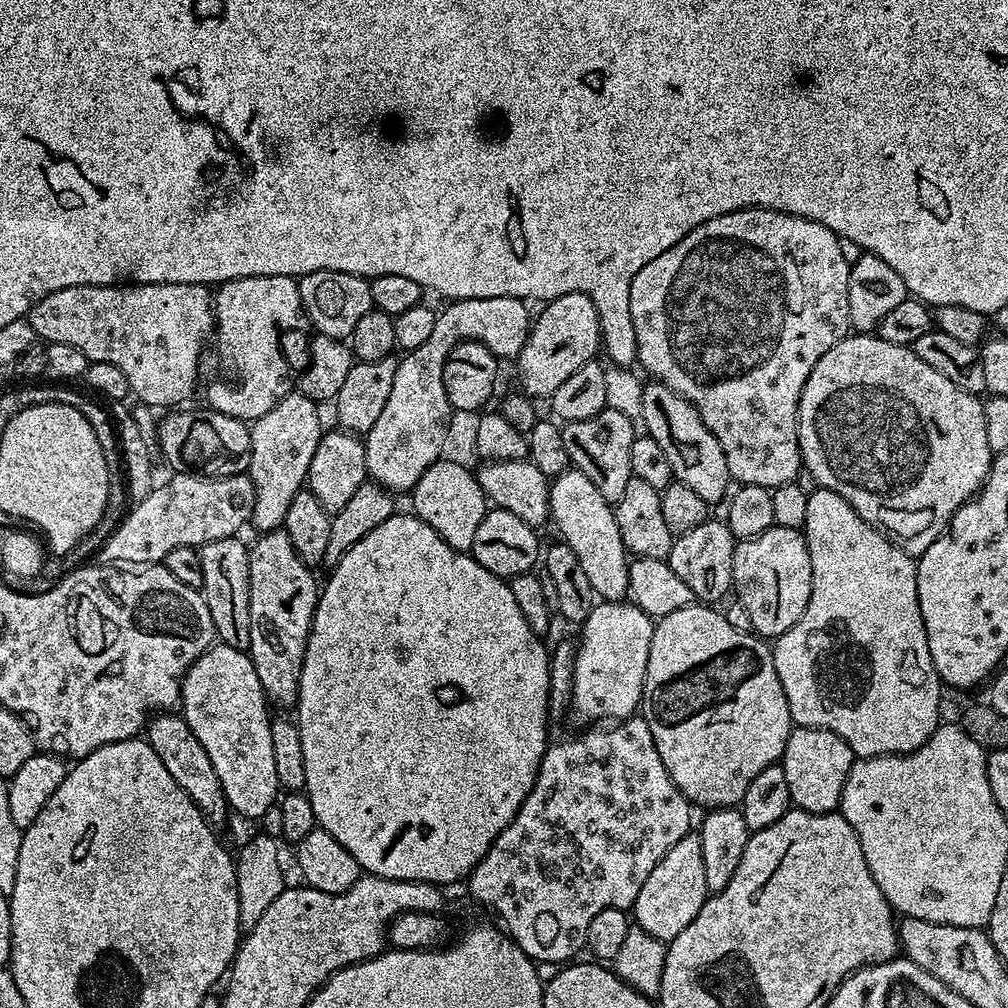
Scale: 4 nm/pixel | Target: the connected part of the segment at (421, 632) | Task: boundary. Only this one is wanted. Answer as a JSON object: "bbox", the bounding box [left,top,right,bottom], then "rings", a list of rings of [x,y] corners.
{"bbox":[294,514,550,886],"rings":[[[397,514],[386,518],[386,522],[382,522],[382,526],[374,526],[374,530],[370,530],[370,534],[366,534],[366,538],[354,542],[354,546],[350,546],[350,550],[346,550],[346,554],[342,554],[336,567],[327,573],[328,581],[325,584],[323,581],[322,587],[319,589],[316,613],[308,635],[308,645],[302,662],[300,697],[296,700],[294,716],[300,725],[302,734],[302,758],[306,758],[306,782],[303,791],[308,797],[310,806],[314,806],[314,818],[317,825],[326,829],[330,834],[334,834],[334,838],[338,838],[338,842],[342,842],[342,846],[346,846],[346,850],[350,850],[350,854],[354,854],[354,862],[358,862],[360,869],[369,876],[381,876],[387,880],[421,880],[427,884],[445,886],[444,884],[452,884],[455,880],[463,881],[472,873],[474,866],[488,853],[490,846],[498,838],[498,834],[502,834],[502,830],[506,830],[506,826],[510,826],[514,814],[518,814],[522,802],[526,802],[526,794],[530,794],[530,790],[534,786],[544,751],[548,749],[550,743],[550,737],[548,737],[550,652],[547,647],[544,649],[545,641],[536,636],[534,630],[530,630],[530,626],[526,626],[526,618],[522,618],[522,610],[518,610],[518,602],[514,602],[512,585],[505,577],[495,576],[493,572],[486,570],[486,566],[478,563],[468,552],[458,552],[451,548],[433,528],[426,526],[426,522],[422,522],[415,514],[407,515]]]}

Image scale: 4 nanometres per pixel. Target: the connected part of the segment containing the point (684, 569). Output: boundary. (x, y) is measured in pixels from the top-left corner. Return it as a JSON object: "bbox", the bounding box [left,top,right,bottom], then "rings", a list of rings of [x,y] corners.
{"bbox":[668,518,737,602],"rings":[[[709,518],[702,522],[702,526],[694,526],[694,530],[686,530],[686,534],[673,539],[668,566],[689,586],[697,601],[716,602],[712,600],[720,600],[733,591],[732,563],[737,543],[723,519]]]}

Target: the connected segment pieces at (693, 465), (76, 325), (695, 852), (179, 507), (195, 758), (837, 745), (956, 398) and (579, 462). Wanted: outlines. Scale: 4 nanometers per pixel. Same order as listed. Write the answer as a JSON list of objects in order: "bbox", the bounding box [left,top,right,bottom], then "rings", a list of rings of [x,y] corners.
[{"bbox":[642,382,730,506],"rings":[[[659,382],[645,383],[642,394],[642,418],[646,418],[648,435],[654,438],[654,442],[658,442],[659,448],[666,454],[672,467],[672,475],[679,483],[690,486],[690,490],[694,490],[694,494],[698,494],[698,498],[702,498],[709,506],[716,506],[720,499],[721,503],[729,495],[730,477],[726,466],[726,454],[722,450],[722,446],[718,446],[718,438],[714,438],[714,434],[710,434],[706,422],[702,422],[698,410],[694,410],[690,401],[682,398],[664,384]]]},{"bbox":[27,282,214,410],"rings":[[[117,282],[114,284],[99,284],[98,286],[66,286],[66,290],[54,290],[46,294],[32,309],[28,311],[27,320],[30,326],[34,326],[37,337],[48,344],[66,342],[70,346],[75,346],[77,350],[82,350],[86,354],[89,362],[97,364],[106,362],[110,366],[118,366],[122,374],[126,374],[129,393],[133,397],[137,396],[144,404],[149,404],[152,408],[168,410],[173,406],[180,406],[183,400],[188,400],[192,396],[192,391],[196,388],[196,375],[200,372],[200,355],[204,352],[204,343],[211,341],[214,336],[214,296],[205,285],[202,284],[137,284],[135,282]]]},{"bbox":[630,834,709,942],"rings":[[[689,834],[674,842],[674,846],[666,850],[662,862],[650,870],[650,878],[646,878],[642,890],[638,890],[638,898],[630,912],[639,931],[667,942],[678,938],[678,934],[698,918],[698,910],[702,910],[709,895],[706,869],[702,863],[702,842],[699,835]]]},{"bbox":[98,474,254,566],"rings":[[[176,474],[164,485],[153,487],[146,498],[135,501],[127,509],[124,520],[110,534],[103,546],[100,547],[98,560],[109,566],[147,566],[164,561],[166,554],[178,546],[191,546],[199,549],[202,544],[209,544],[227,536],[235,536],[243,524],[247,525],[254,510],[254,482],[247,474],[238,476],[197,476],[195,474]]]},{"bbox":[146,710,230,826],"rings":[[[168,710],[153,715],[146,725],[146,739],[154,754],[162,758],[162,766],[170,770],[170,778],[174,778],[174,782],[178,782],[178,786],[182,786],[186,794],[190,794],[194,806],[202,810],[205,818],[213,825],[220,826],[230,816],[228,799],[222,790],[222,782],[218,782],[218,773],[210,763],[210,757],[206,755],[206,750],[202,750],[202,742],[194,738],[194,730],[190,730],[183,715],[173,714]]]},{"bbox":[782,727,853,814],"rings":[[[793,727],[782,757],[793,805],[810,814],[837,811],[853,759],[850,746],[838,734],[825,728]]]},{"bbox":[796,334,994,558],"rings":[[[849,334],[830,346],[822,358],[818,358],[818,366],[810,370],[810,378],[806,378],[806,386],[802,386],[800,417],[796,425],[803,471],[814,474],[820,487],[828,488],[842,497],[867,524],[883,532],[903,552],[919,558],[936,539],[949,531],[956,511],[984,487],[988,471],[992,469],[994,453],[986,440],[985,401],[980,399],[977,393],[954,386],[954,382],[950,382],[946,374],[938,374],[934,366],[926,366],[926,362],[922,362],[922,358],[918,358],[918,354],[909,346],[894,346],[894,342],[886,342],[879,334]]]},{"bbox":[561,408,636,506],"rings":[[[603,408],[594,418],[582,418],[582,422],[567,422],[561,427],[562,443],[566,445],[571,467],[576,468],[615,506],[618,498],[626,490],[626,482],[633,476],[630,466],[630,446],[635,442],[636,431],[630,426],[630,418],[626,414],[618,414],[613,408]]]}]

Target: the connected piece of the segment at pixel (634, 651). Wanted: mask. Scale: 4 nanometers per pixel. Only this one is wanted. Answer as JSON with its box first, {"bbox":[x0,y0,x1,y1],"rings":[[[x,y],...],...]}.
{"bbox":[571,600,654,722],"rings":[[[600,600],[590,610],[579,629],[580,640],[576,644],[576,657],[572,663],[571,711],[576,711],[588,722],[619,722],[637,715],[642,698],[642,686],[646,682],[646,661],[650,659],[650,638],[654,638],[654,620],[636,603],[624,600]]]}

